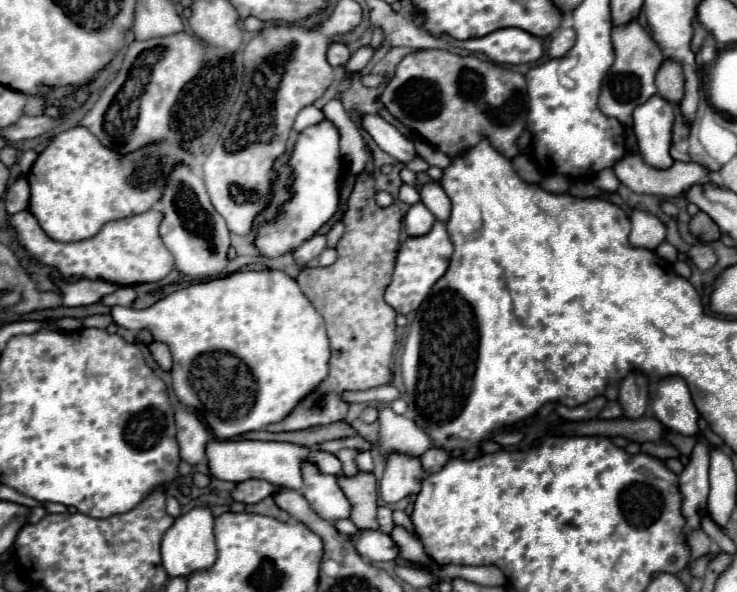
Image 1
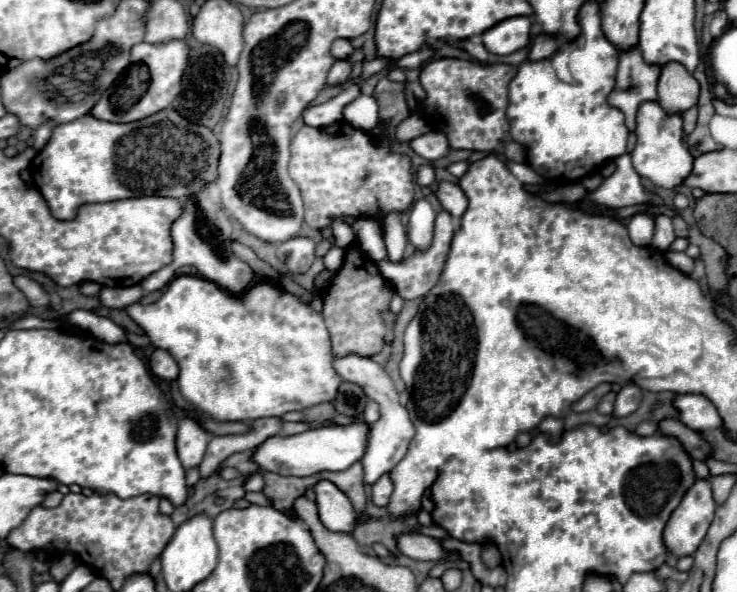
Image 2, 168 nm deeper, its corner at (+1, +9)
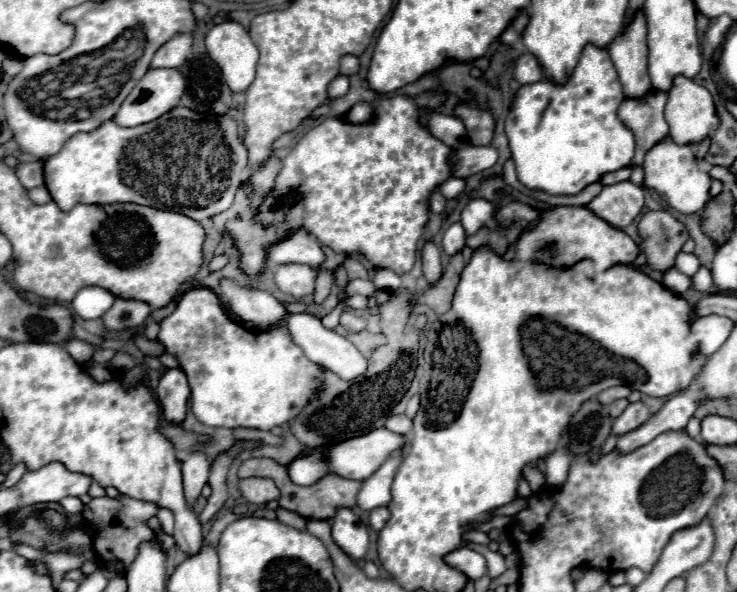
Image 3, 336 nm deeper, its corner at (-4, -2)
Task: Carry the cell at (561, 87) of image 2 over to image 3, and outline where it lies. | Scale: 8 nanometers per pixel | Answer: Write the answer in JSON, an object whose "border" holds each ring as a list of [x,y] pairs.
{"border":[[[592,44],[582,50],[580,62],[564,86],[554,86],[548,80],[522,86],[516,92],[506,118],[506,136],[510,140],[512,162],[516,166],[518,180],[528,190],[546,192],[552,196],[574,196],[588,184],[598,182],[604,174],[628,166],[634,156],[634,136],[628,132],[628,128],[624,128],[624,124],[620,124],[616,116],[622,100],[624,92],[608,50]]]}

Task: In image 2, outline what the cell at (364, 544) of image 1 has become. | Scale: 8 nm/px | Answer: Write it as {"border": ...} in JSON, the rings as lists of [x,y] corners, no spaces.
{"border":[[[401,533],[395,537],[397,551],[405,557],[411,557],[415,561],[437,561],[437,559],[457,559],[455,555],[449,555],[441,549],[439,541],[433,537],[425,537],[419,533]]]}

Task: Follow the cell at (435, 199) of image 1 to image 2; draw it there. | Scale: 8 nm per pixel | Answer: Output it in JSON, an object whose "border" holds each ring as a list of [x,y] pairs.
{"border":[[[439,181],[435,197],[439,199],[441,207],[445,211],[449,211],[455,219],[459,219],[463,215],[463,211],[467,209],[467,199],[463,197],[463,191],[459,189],[457,183],[449,183],[449,181]]]}

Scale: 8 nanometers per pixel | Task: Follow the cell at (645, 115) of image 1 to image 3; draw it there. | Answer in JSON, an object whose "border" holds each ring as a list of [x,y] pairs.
{"border":[[[670,138],[664,140],[664,144],[656,144],[652,152],[644,158],[644,184],[648,188],[654,188],[668,204],[680,214],[696,214],[704,210],[706,202],[710,200],[710,174],[702,172],[698,168],[698,160],[692,154],[692,146],[678,146]]]}

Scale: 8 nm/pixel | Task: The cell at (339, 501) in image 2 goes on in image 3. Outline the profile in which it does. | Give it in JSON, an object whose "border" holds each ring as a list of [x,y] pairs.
{"border":[[[348,508],[332,518],[332,538],[352,560],[362,560],[368,550],[368,528]]]}

